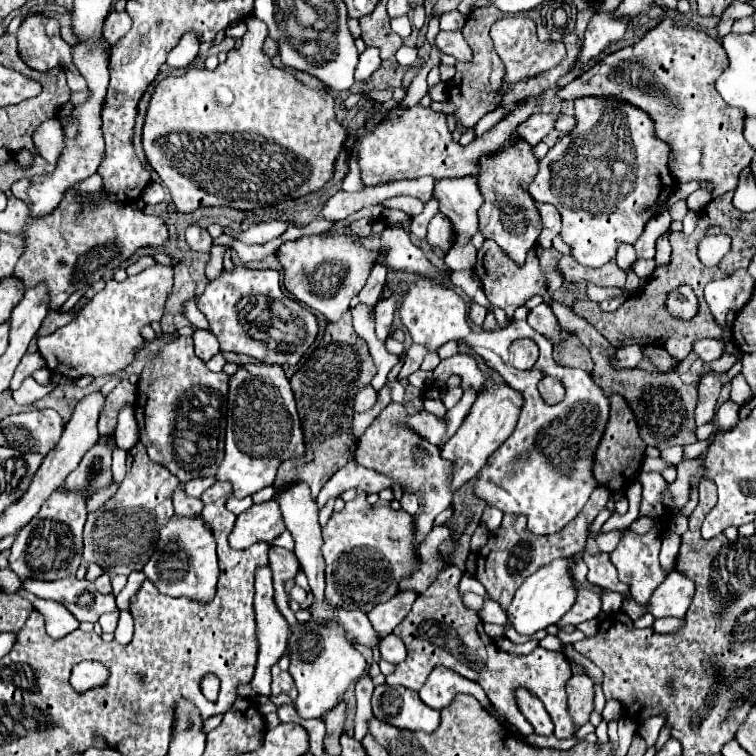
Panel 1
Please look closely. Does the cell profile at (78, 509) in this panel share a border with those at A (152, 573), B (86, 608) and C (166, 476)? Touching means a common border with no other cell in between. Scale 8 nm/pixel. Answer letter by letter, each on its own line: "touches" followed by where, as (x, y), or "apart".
A: apart
B: touches (46, 579)
C: touches (82, 537)

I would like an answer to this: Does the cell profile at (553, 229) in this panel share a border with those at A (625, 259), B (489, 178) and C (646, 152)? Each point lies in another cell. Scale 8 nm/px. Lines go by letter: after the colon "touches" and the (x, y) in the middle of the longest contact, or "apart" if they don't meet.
A: apart
B: touches (541, 222)
C: touches (558, 212)

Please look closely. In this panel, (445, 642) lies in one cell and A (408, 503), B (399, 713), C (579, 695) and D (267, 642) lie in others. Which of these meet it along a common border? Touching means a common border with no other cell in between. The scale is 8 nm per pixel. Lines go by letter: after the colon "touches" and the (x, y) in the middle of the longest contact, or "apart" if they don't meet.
A: apart
B: touches (401, 685)
C: touches (568, 703)
D: apart

